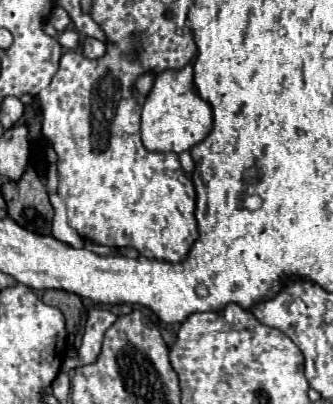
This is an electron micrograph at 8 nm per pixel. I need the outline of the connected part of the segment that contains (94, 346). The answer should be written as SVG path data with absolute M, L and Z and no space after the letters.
M105 309L89 311L89 319L85 325L81 347L77 349L77 357L66 357L62 363L61 371L68 373L75 367L95 363L95 359L99 357L99 351L101 351L103 335L115 323L115 319L117 319L117 315L113 315L111 311L105 311Z

